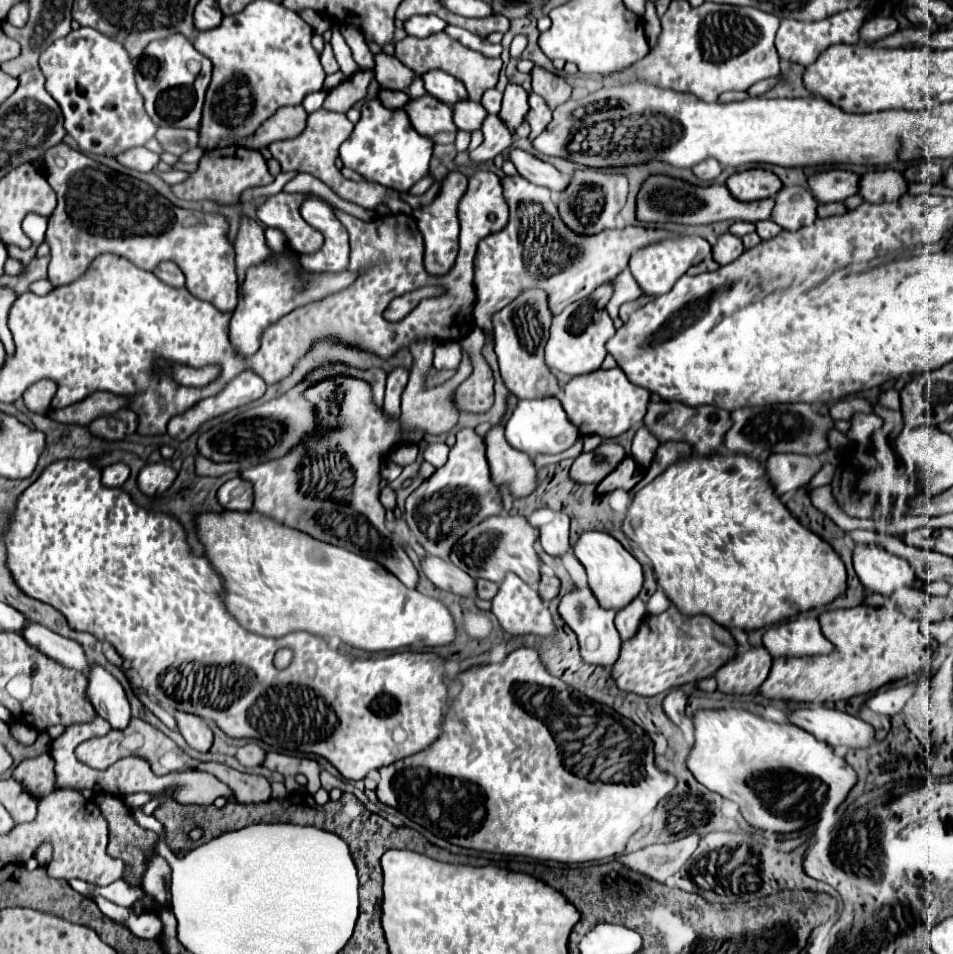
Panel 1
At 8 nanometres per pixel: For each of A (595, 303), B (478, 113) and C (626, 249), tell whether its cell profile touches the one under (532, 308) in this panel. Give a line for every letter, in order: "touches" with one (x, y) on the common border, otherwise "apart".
A: touches (544, 348)
B: apart
C: touches (516, 296)

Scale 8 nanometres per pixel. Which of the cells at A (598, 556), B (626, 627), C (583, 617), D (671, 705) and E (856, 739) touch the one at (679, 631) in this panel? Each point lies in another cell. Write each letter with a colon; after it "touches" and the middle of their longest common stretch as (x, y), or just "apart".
A: apart
B: touches (637, 629)
C: touches (618, 654)
D: touches (674, 687)
E: apart

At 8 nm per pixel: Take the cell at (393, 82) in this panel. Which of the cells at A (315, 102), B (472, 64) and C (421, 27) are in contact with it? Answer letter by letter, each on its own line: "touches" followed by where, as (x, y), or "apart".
A: apart
B: touches (406, 66)
C: apart

